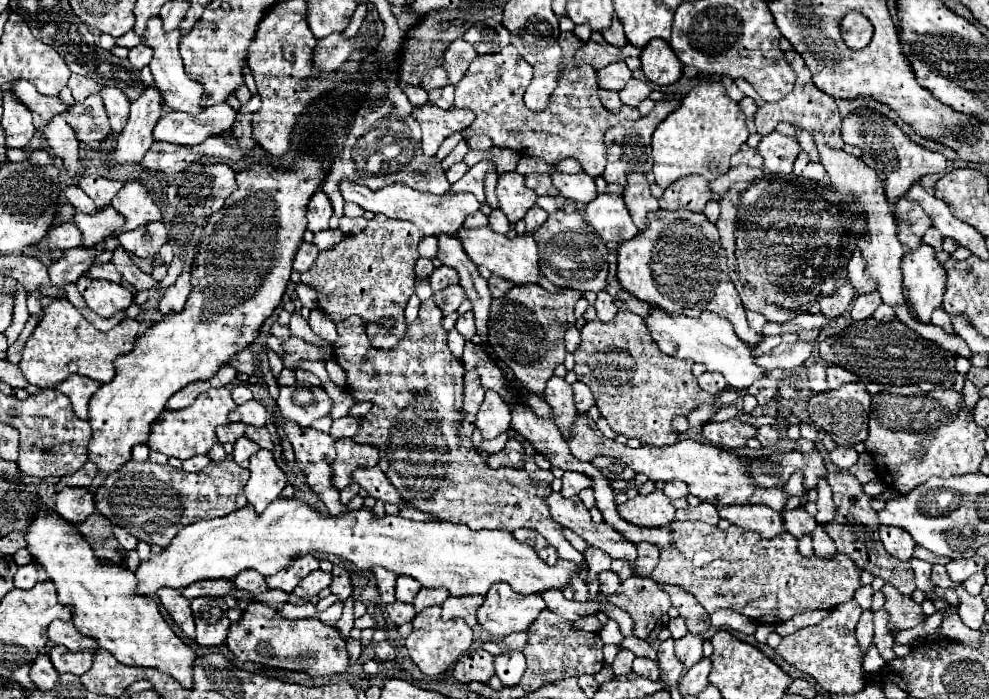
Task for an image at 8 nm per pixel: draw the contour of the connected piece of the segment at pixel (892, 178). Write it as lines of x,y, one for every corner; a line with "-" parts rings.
873,111
847,115
843,119
843,141
849,145
863,147
865,155
869,155
877,163
877,167
885,173
885,191
891,205
895,205
901,197
905,197
911,185
917,183
921,177
931,173
943,173
947,167
947,161
941,153
933,153
915,145
893,121

